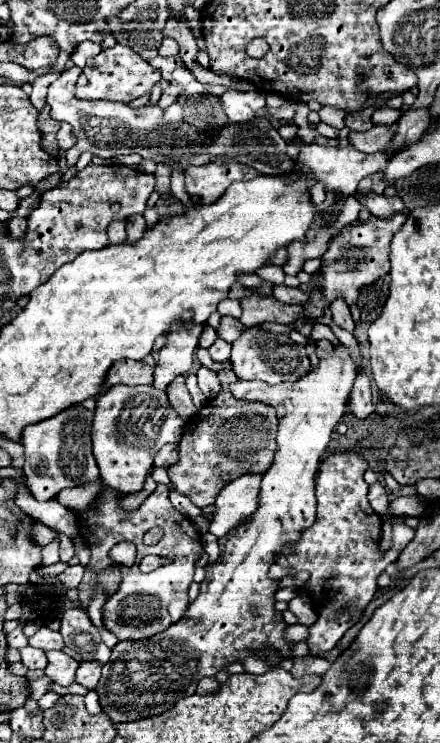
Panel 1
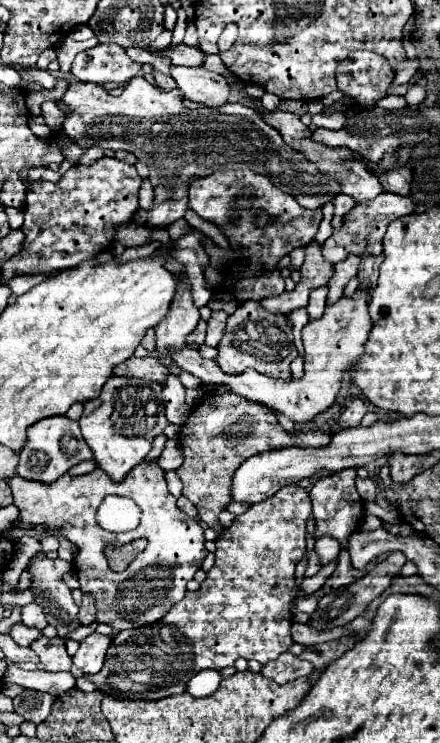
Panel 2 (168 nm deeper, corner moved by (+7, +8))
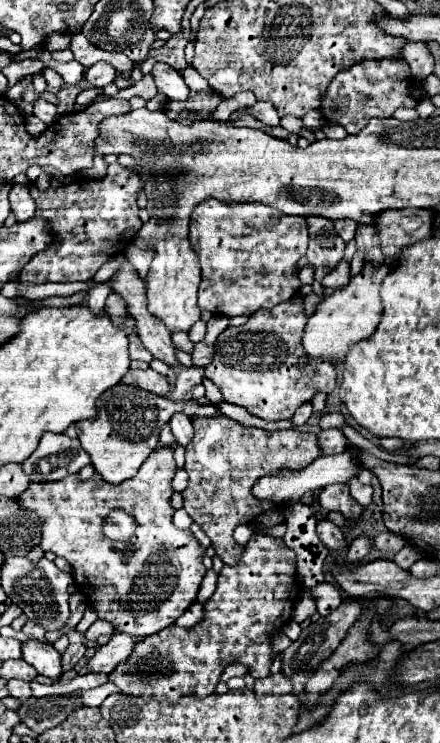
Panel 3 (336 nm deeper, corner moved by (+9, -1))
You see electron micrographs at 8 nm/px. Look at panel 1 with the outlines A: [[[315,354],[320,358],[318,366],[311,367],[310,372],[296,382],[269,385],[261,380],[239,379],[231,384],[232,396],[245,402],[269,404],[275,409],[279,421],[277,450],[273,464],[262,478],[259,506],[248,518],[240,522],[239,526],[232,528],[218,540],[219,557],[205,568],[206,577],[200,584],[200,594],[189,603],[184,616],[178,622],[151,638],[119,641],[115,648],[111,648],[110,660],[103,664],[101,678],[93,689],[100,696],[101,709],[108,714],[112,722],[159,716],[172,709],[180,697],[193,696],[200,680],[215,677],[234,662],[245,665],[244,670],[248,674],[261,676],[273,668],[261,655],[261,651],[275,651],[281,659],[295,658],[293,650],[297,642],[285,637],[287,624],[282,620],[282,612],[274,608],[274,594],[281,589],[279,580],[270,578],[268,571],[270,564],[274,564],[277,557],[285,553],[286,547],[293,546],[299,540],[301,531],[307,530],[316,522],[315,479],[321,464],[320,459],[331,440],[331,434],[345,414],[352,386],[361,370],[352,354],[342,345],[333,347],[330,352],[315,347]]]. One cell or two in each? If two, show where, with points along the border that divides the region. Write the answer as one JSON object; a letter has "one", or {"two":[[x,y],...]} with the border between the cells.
{"A":"one"}

